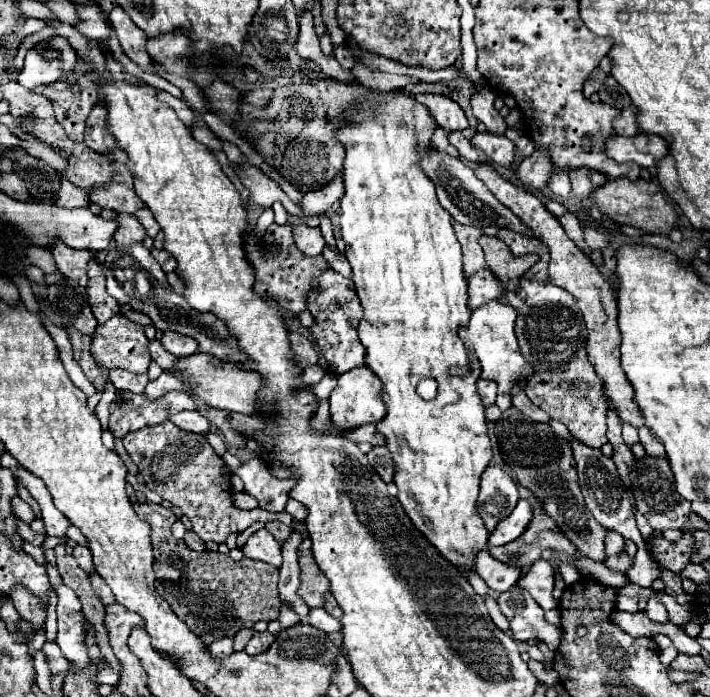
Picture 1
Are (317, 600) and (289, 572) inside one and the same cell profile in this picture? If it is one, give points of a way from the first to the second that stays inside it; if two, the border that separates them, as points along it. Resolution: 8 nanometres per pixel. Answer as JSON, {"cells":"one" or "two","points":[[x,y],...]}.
{"cells":"two","points":[[303,536],[297,551],[298,562],[301,572],[300,589],[298,590],[298,594],[302,597],[303,603],[306,603],[310,607]]}

